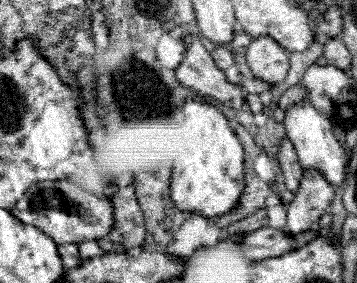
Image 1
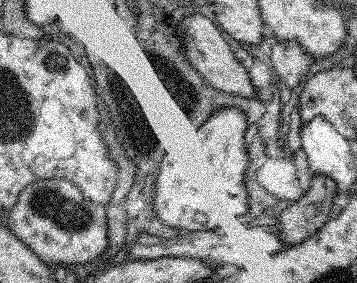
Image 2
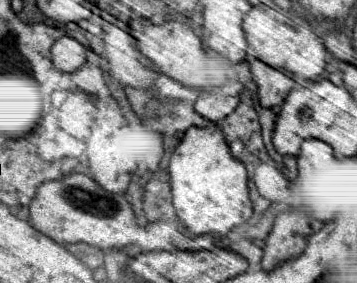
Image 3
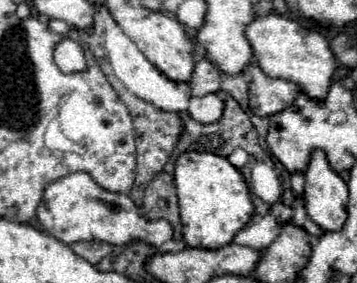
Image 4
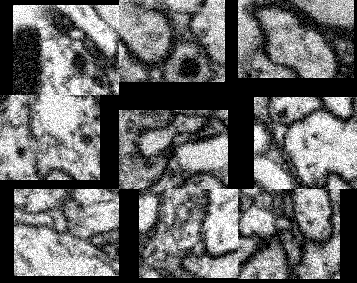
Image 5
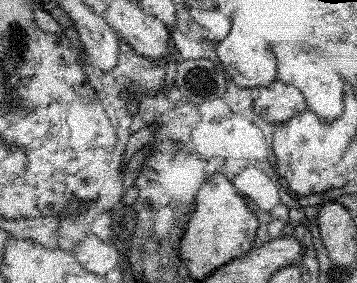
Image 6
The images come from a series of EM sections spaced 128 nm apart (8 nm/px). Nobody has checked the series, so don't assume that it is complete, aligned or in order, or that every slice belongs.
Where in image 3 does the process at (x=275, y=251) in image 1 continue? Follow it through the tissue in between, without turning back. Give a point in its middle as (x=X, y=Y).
(x=74, y=210)

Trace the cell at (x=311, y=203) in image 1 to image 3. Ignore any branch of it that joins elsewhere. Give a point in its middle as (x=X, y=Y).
(x=290, y=234)

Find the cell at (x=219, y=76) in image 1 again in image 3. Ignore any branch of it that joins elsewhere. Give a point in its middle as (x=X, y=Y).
(x=173, y=48)

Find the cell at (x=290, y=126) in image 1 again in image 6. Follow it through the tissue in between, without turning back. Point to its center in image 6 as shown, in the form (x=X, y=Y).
(x=340, y=237)

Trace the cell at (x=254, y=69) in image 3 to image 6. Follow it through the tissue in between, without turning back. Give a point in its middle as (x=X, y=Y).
(x=278, y=103)

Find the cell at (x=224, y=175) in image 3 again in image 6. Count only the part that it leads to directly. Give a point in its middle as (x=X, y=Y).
(x=222, y=231)

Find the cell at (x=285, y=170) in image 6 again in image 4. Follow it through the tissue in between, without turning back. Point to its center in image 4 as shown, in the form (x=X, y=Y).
(x=295, y=133)

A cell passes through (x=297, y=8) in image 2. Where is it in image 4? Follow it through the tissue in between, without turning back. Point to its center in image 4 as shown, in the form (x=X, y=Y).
(x=287, y=51)

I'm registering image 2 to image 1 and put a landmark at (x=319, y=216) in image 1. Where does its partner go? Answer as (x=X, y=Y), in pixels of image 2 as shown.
(x=328, y=207)

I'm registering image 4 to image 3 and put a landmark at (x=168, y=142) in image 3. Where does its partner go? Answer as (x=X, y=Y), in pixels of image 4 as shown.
(x=169, y=142)

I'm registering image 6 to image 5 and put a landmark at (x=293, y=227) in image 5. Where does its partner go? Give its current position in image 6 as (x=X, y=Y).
(x=311, y=232)

